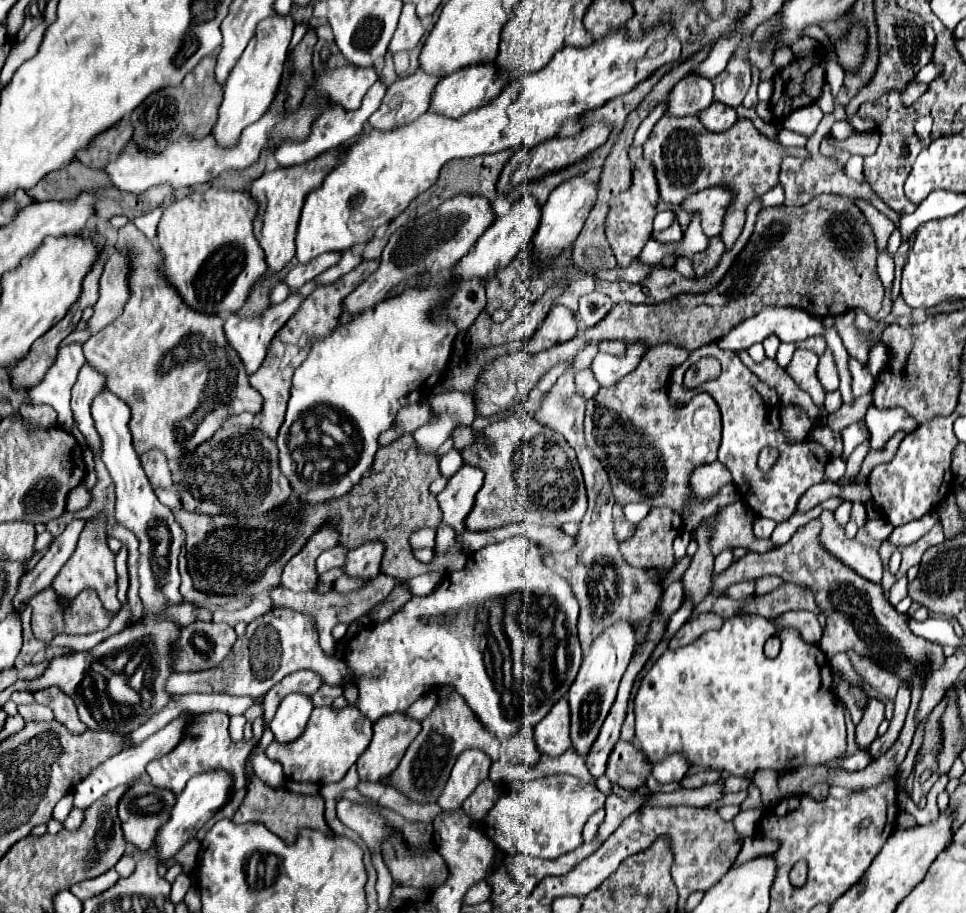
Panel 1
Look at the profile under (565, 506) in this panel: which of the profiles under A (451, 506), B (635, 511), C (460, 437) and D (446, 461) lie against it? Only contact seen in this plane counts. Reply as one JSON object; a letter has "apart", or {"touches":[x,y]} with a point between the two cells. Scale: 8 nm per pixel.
{"A":{"touches":[476,492]},"B":"apart","C":{"touches":[468,446]},"D":{"touches":[462,457]}}

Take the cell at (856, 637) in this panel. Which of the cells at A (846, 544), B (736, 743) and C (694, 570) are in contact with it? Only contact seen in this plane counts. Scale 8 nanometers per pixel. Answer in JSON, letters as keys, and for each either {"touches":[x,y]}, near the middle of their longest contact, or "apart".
{"A":{"touches":[840,559]},"B":{"touches":[823,651]},"C":{"touches":[711,582]}}

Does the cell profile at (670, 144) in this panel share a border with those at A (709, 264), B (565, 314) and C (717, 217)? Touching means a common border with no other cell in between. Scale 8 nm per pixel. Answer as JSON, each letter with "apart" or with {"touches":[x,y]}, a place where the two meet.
{"A":{"touches":[722,243]},"B":"apart","C":{"touches":[726,210]}}

